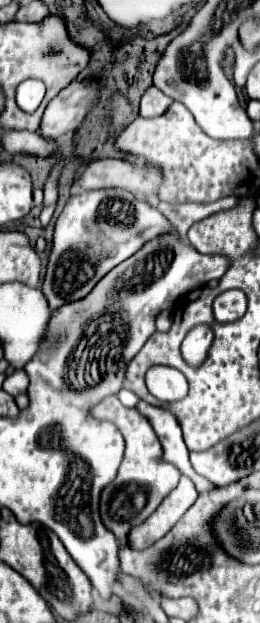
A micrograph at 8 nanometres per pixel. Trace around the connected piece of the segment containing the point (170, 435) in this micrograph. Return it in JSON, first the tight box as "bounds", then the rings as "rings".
{"bounds":[137,402,215,492],"rings":[[[139,402],[139,404],[137,404],[137,410],[151,422],[151,426],[153,426],[153,430],[155,430],[155,434],[157,434],[161,446],[163,446],[163,460],[175,464],[175,466],[181,470],[181,474],[189,476],[199,492],[209,492],[209,490],[213,490],[215,486],[213,486],[207,478],[199,476],[199,474],[191,468],[189,450],[187,450],[187,446],[185,446],[185,442],[183,442],[181,426],[177,424],[175,414],[163,410],[163,408],[155,408],[155,406],[147,404],[147,402]]]}

